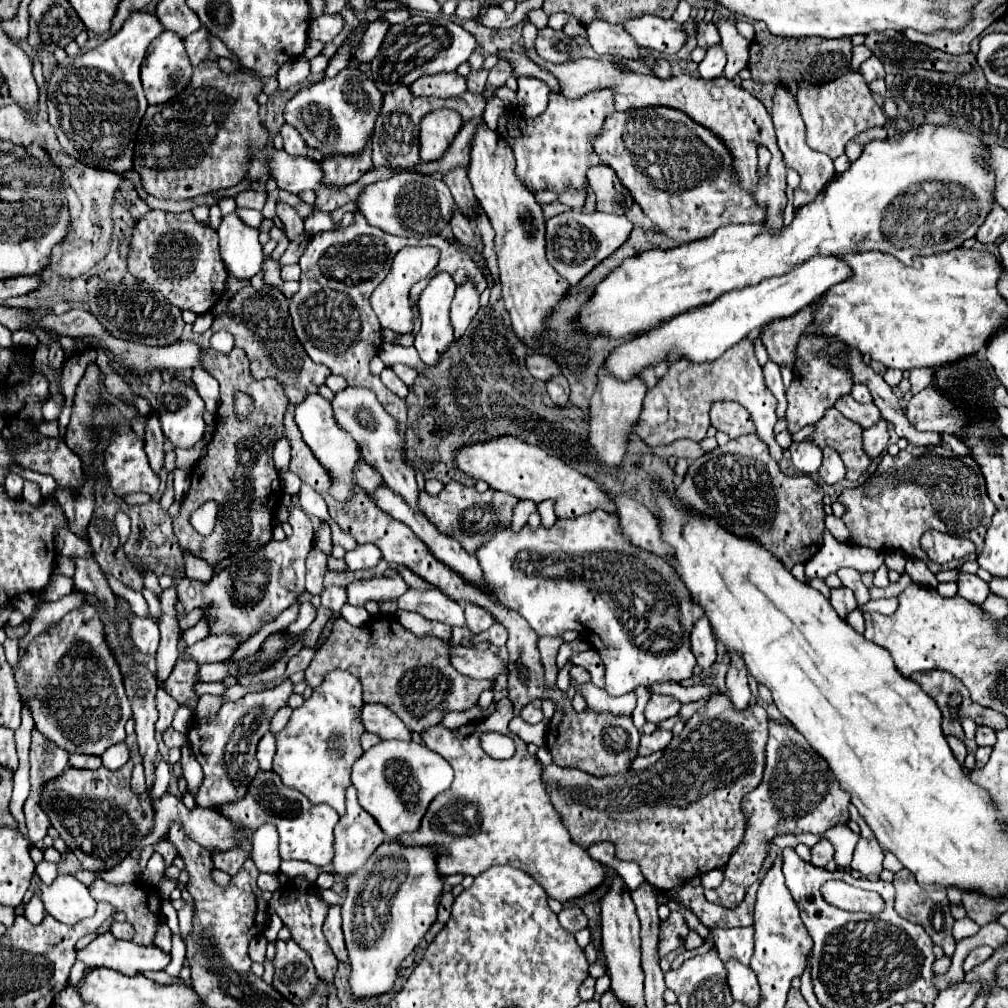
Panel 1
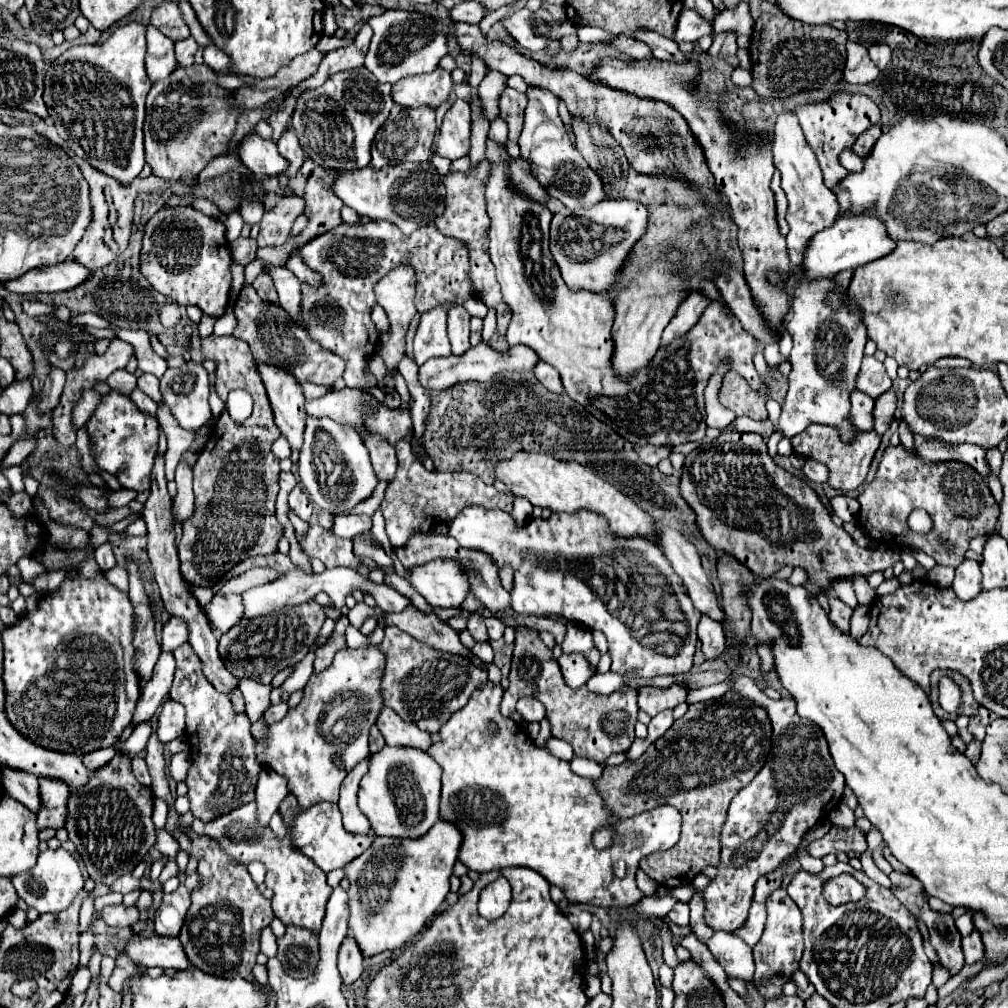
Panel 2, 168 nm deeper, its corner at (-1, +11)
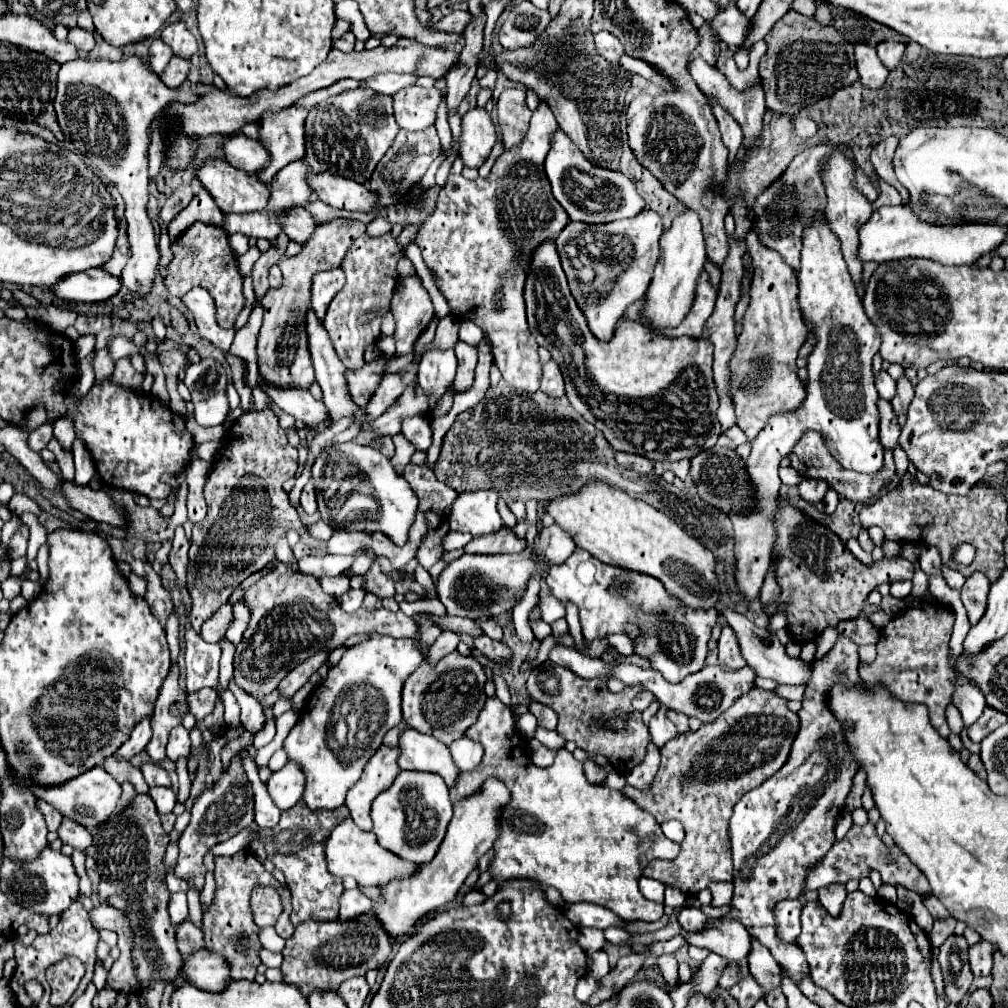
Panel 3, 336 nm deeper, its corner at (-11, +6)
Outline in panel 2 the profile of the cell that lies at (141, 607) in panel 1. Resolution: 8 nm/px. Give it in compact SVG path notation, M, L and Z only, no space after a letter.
M188 643L180 645L174 651L176 659L176 677L172 683L172 699L182 703L186 707L186 717L188 717L188 745L192 751L192 765L186 775L186 785L188 785L188 799L190 799L190 811L194 817L202 821L212 821L212 817L220 817L224 813L230 813L232 809L238 809L250 801L254 801L254 789L258 783L258 775L262 771L262 765L256 759L256 741L250 733L250 717L246 711L238 713L234 711L232 701L224 695L212 689L212 683L204 677L200 669L200 659L192 651Z

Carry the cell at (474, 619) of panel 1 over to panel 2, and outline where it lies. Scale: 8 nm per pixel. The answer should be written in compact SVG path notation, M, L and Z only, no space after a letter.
M472 611L470 617L468 617L468 631L472 633L472 637L476 641L488 641L488 635L486 635L486 625L484 625L484 617L480 615L480 611Z

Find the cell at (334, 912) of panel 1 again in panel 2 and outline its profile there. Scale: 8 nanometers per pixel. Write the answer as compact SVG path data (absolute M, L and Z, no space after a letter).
M346 935L342 947L340 947L340 955L338 955L338 971L344 979L344 983L354 983L360 973L364 971L364 957L354 941L352 935Z

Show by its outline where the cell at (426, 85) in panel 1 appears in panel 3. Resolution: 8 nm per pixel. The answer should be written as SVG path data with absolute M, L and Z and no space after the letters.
M410 86L400 90L394 98L394 118L402 130L418 132L436 122L436 110L442 100L440 90L434 88L420 88Z

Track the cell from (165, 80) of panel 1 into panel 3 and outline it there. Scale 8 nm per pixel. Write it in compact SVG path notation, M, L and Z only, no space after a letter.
M154 38L152 44L150 44L150 52L148 52L148 64L150 64L150 68L156 74L160 74L166 68L166 64L170 62L170 58L172 58L170 48L160 38Z

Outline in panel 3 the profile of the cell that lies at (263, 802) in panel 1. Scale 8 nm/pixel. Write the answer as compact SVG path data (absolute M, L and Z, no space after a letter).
M348 818L342 824L338 824L332 834L326 840L326 860L328 860L328 870L330 874L344 878L344 876L354 876L360 886L386 886L390 880L400 880L414 876L418 872L418 864L406 862L398 858L396 854L390 854L388 850L382 850L378 846L376 838L372 832L364 832L358 826L354 826L354 820Z

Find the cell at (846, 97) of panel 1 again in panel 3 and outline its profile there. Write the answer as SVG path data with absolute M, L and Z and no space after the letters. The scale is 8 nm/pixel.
M834 154L834 158L828 158L826 166L824 166L824 184L826 184L826 192L828 192L828 204L826 204L826 220L830 224L830 230L836 234L836 238L842 244L842 256L844 262L848 266L848 272L852 276L852 282L858 290L858 296L864 296L864 284L862 284L862 262L858 260L858 230L862 224L868 222L870 214L872 214L872 204L862 198L862 194L858 194L854 190L854 166L852 162L842 156L842 154Z

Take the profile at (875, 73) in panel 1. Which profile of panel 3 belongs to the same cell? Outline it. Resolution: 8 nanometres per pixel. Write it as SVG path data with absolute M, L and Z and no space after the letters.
M884 40L876 46L878 56L888 70L894 70L894 66L898 66L898 62L904 54L904 48L906 48L904 40Z

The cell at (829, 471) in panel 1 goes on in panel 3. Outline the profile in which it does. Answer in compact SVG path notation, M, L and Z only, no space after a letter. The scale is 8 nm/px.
M804 478L800 484L798 484L798 494L802 500L810 502L810 504L816 504L824 498L824 494L828 492L828 484L822 482L822 480L808 480Z

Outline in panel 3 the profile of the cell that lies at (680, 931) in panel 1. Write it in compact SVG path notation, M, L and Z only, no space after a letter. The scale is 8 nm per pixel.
M682 908L678 920L686 932L700 932L708 922L708 918L702 914L700 908Z

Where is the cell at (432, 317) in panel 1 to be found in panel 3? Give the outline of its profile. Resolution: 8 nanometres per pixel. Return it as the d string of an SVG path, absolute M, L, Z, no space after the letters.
M428 350L420 360L418 384L428 396L428 410L436 408L456 374L456 354L452 350Z

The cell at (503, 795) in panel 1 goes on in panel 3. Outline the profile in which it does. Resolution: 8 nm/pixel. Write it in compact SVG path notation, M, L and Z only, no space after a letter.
M496 696L486 700L486 706L478 722L466 732L466 736L470 740L480 742L486 754L476 770L462 772L462 778L458 778L458 786L450 790L452 802L462 800L474 794L476 790L480 790L482 782L488 776L500 778L504 784L508 784L512 792L512 800L502 812L502 834L498 842L494 844L496 856L490 864L492 878L496 880L528 878L528 880L542 882L542 884L558 888L562 898L570 904L572 902L592 902L592 904L612 910L624 922L634 922L634 920L656 922L664 914L664 906L650 902L642 896L642 892L638 890L638 880L650 860L676 858L676 854L680 852L680 846L664 836L660 824L654 820L652 814L638 808L630 798L626 798L618 790L588 784L582 762L578 762L568 750L560 750L554 764L548 768L534 766L526 752L528 746L526 742L522 742L514 726L514 718L510 710Z

